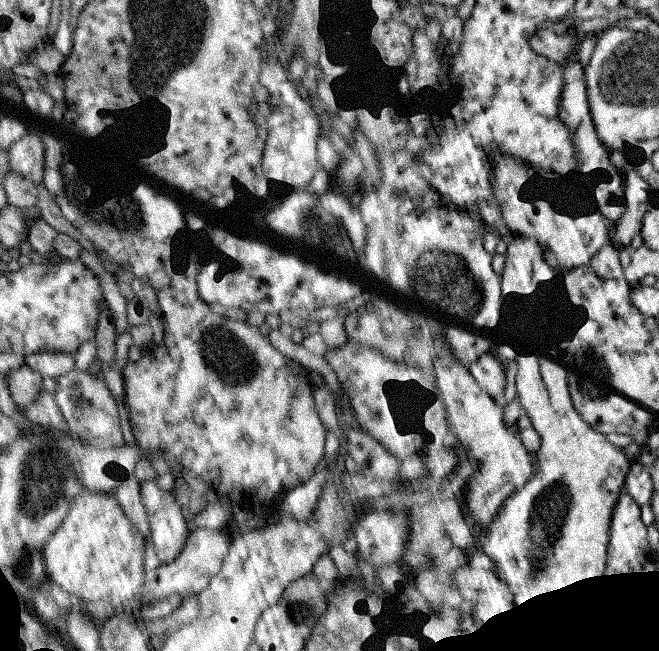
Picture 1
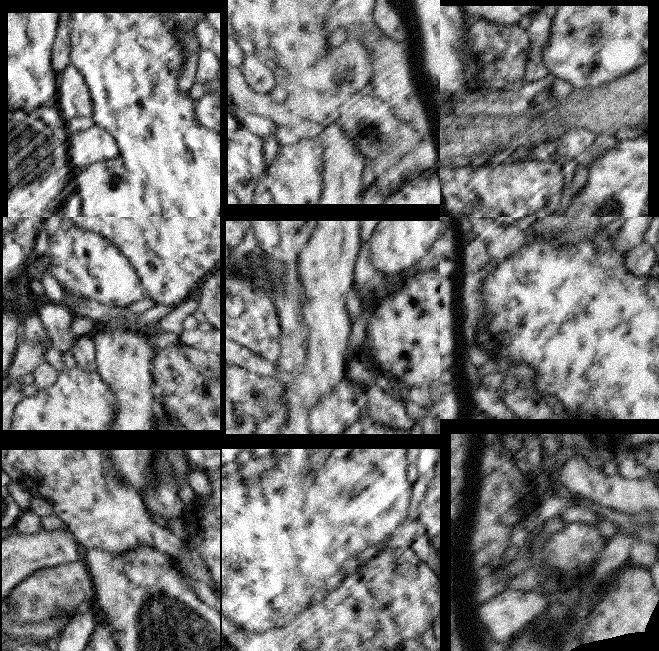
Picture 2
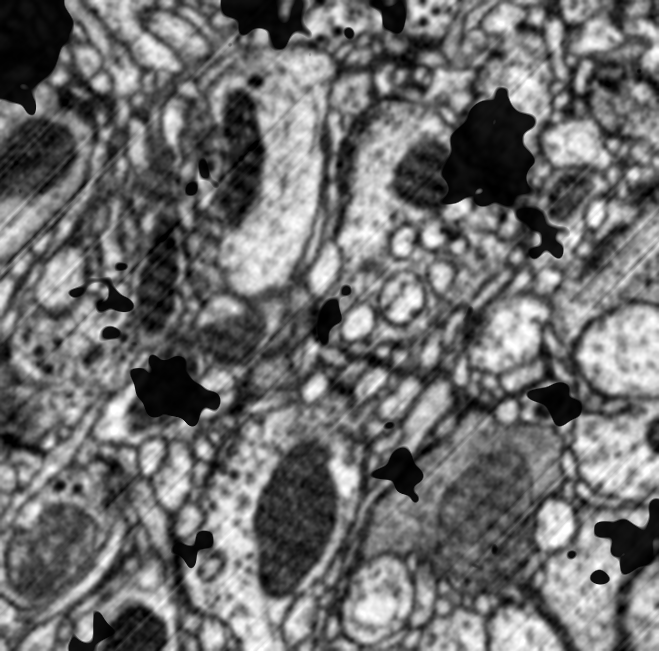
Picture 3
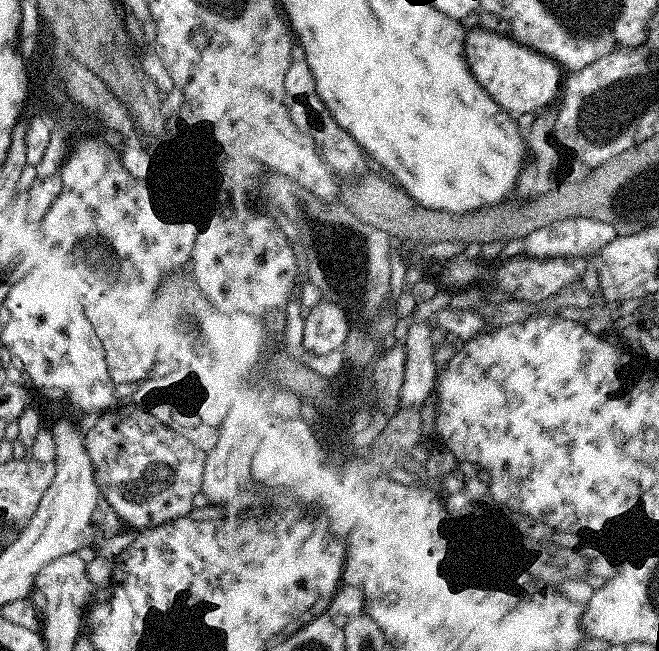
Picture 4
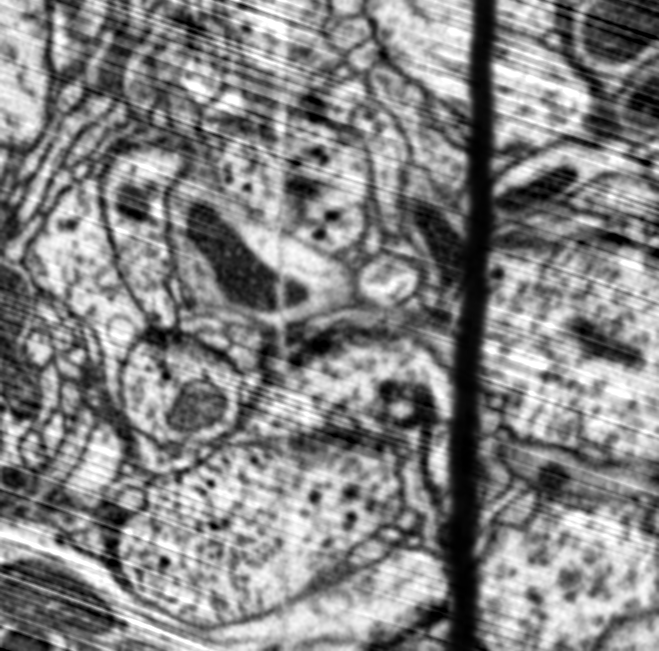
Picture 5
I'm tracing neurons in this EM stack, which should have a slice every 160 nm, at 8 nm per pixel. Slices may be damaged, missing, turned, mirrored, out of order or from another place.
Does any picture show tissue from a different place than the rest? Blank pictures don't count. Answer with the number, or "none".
3

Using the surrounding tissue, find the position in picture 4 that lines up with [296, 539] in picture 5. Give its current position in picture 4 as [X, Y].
[236, 615]

